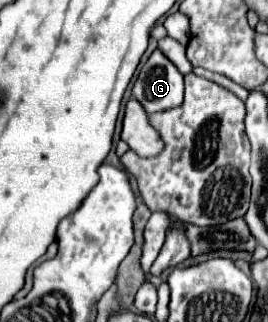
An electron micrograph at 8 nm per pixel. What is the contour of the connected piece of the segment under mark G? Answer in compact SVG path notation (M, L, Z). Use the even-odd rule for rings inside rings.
M155 49L139 71L133 97L149 115L175 109L183 103L183 75L159 49Z

